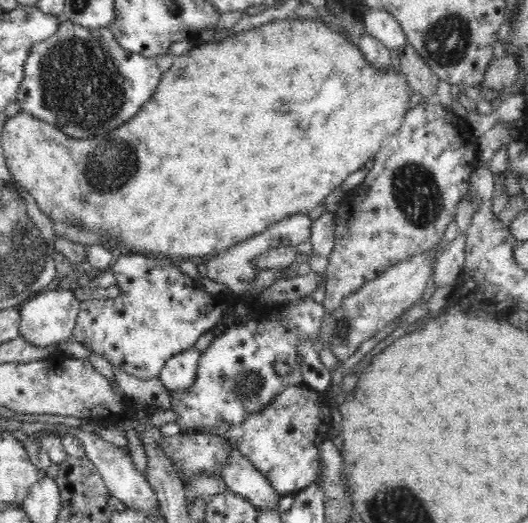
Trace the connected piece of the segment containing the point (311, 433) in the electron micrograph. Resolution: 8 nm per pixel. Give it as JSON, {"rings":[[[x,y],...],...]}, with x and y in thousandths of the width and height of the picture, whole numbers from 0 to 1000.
{"rings":[[[578,732],[547,736],[498,786],[472,793],[460,809],[449,809],[443,815],[422,809],[407,824],[400,824],[400,830],[428,836],[509,918],[525,943],[534,948],[557,946],[600,918],[606,851],[633,826],[627,815],[625,774],[627,767],[616,751],[606,753]]]}

